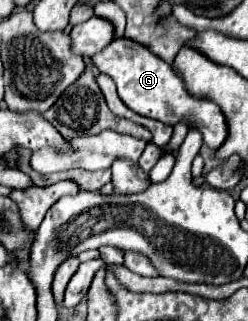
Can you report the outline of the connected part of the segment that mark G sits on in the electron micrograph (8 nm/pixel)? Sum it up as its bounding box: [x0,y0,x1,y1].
[91,37,225,151]

